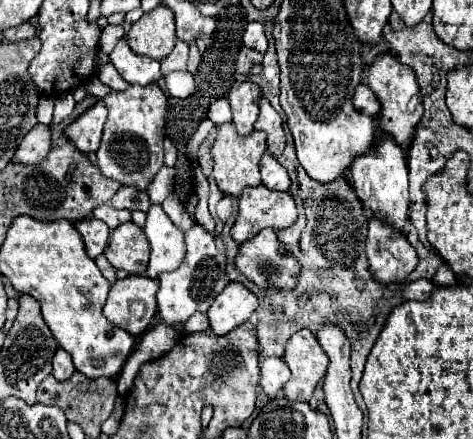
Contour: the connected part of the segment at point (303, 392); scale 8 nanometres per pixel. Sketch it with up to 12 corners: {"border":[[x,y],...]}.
{"border":[[311,330],[289,338],[285,398],[309,402],[327,354]]}

